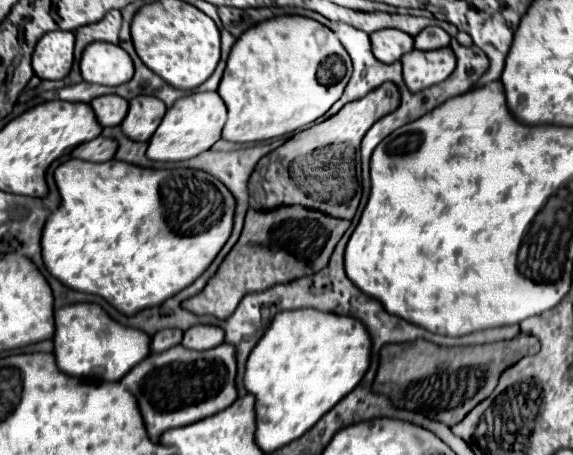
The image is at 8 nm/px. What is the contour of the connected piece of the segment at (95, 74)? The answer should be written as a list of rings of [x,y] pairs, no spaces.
[[[88,44],[80,60],[80,72],[86,82],[118,86],[130,80],[134,66],[130,56],[114,44]]]

